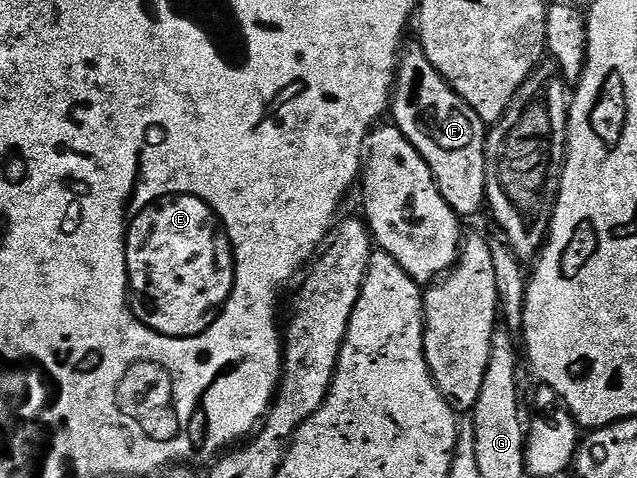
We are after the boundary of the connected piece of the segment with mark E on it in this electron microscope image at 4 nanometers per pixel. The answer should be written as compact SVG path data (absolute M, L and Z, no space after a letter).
M191 188L186 191L166 189L163 194L149 197L124 216L126 231L123 269L123 299L126 308L144 324L160 326L160 332L172 334L210 334L214 326L234 302L239 291L239 254L228 216L217 210L209 198L197 195Z

